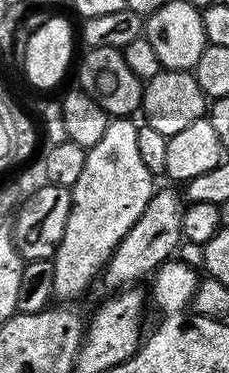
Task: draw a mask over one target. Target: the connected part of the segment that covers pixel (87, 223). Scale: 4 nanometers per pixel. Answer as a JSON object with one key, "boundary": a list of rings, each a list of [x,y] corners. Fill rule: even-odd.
{"boundary":[[[110,120],[107,135],[103,135],[103,139],[99,139],[99,143],[95,143],[95,147],[85,154],[83,172],[71,187],[73,202],[67,215],[67,227],[63,231],[63,239],[57,252],[51,258],[55,267],[55,294],[58,298],[77,297],[92,283],[93,276],[96,273],[98,276],[104,270],[105,264],[123,239],[123,235],[127,235],[127,231],[135,227],[135,219],[143,215],[147,203],[153,198],[155,177],[147,171],[143,159],[139,159],[139,146],[135,144],[136,134],[137,125],[132,120]]]}

